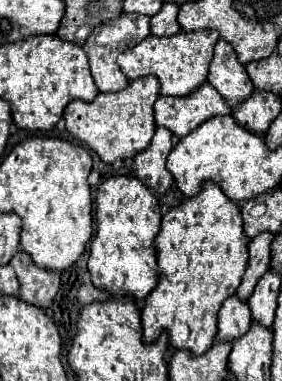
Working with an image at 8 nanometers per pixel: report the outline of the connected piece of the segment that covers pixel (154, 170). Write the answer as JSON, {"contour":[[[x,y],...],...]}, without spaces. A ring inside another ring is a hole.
{"contour":[[[156,128],[156,134],[154,134],[150,146],[142,154],[138,154],[132,162],[134,176],[144,186],[148,186],[152,192],[156,192],[158,196],[164,196],[174,182],[174,178],[168,174],[168,170],[164,166],[172,146],[174,146],[174,142],[170,138],[170,130]]]}

